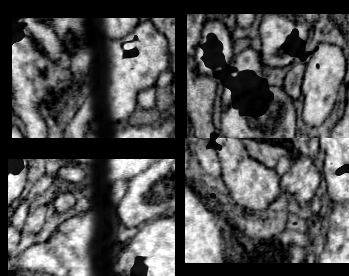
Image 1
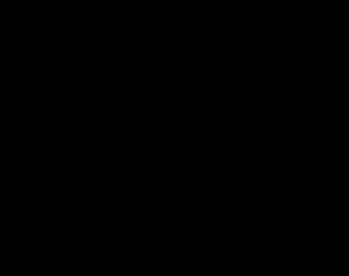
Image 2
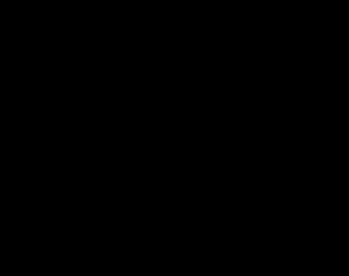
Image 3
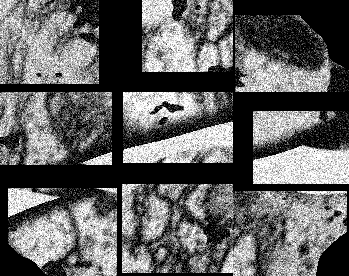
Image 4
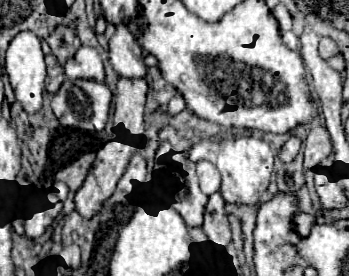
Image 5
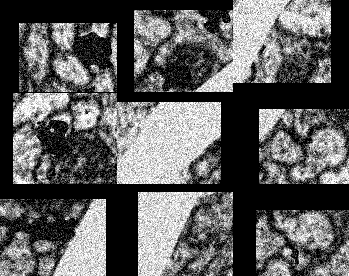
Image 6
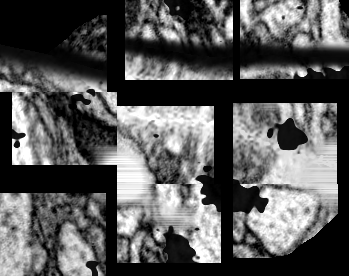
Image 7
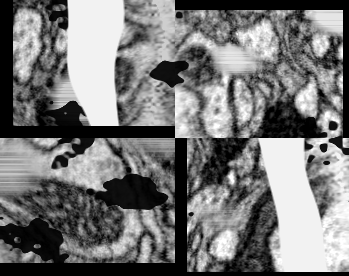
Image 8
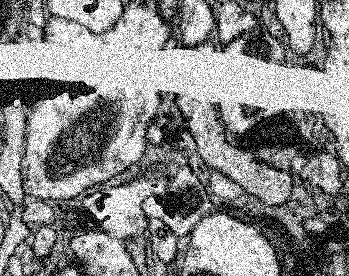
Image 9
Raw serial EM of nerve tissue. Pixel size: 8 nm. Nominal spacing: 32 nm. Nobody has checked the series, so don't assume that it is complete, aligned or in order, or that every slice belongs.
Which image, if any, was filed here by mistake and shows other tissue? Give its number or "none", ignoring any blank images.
6

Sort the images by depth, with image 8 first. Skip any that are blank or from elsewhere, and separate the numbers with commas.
8, 7, 4, 5, 9, 1

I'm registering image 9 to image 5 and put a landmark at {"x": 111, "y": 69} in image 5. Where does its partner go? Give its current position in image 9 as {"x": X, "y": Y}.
{"x": 213, "y": 31}

